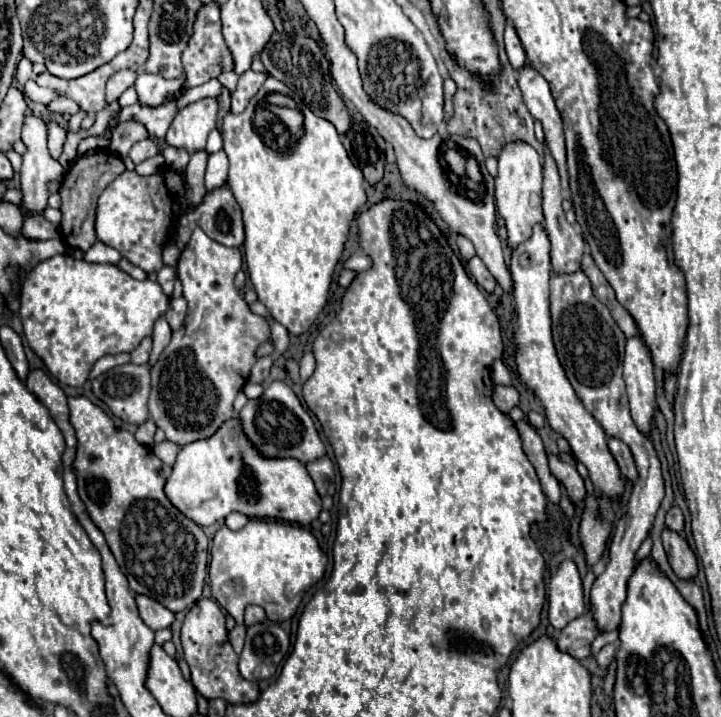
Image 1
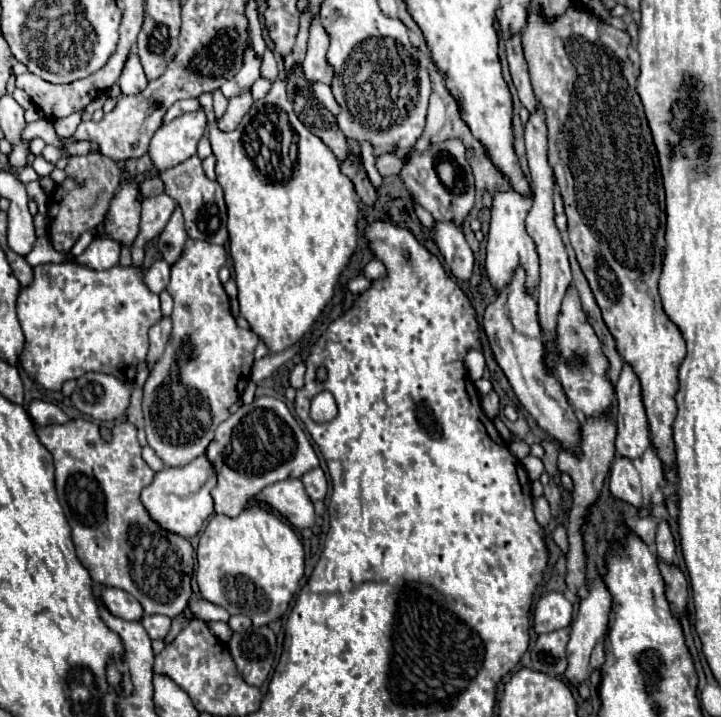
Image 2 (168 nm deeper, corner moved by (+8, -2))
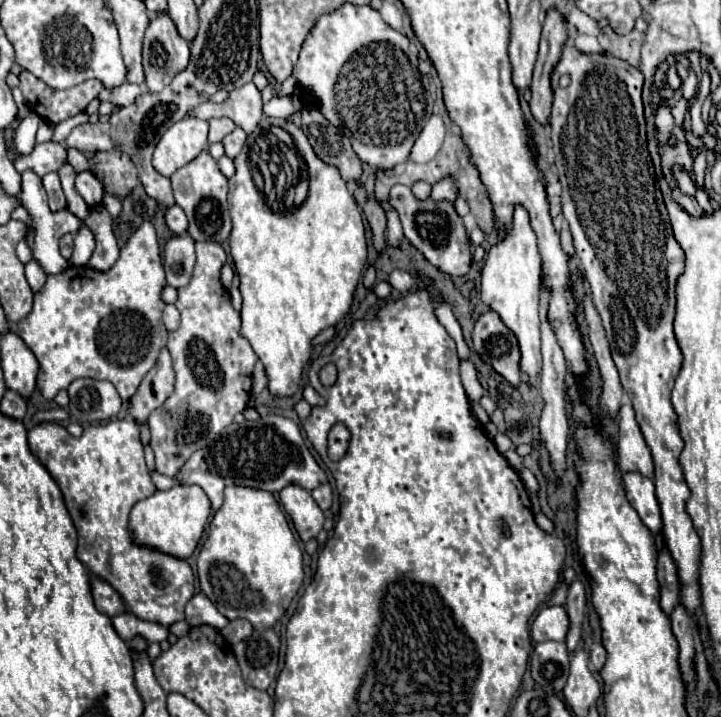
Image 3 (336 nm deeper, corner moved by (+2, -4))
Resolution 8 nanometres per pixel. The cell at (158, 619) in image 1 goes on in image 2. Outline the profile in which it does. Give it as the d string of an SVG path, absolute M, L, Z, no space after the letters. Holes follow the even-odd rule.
M104 588L102 590L102 600L106 604L106 608L122 618L122 620L130 620L130 622L140 622L144 616L144 608L140 606L140 602L136 598L132 598L132 594L124 592L124 590L116 590L116 588Z

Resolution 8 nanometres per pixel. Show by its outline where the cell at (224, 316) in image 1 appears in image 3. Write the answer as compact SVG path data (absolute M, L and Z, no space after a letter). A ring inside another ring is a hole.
M196 242L196 264L192 280L186 288L178 290L178 302L176 308L182 316L180 328L168 334L168 352L174 362L176 370L176 388L172 396L166 400L166 404L152 412L148 426L150 426L150 446L156 456L156 470L160 474L166 474L174 478L178 474L178 468L192 456L192 452L206 448L222 428L232 424L232 418L238 412L244 412L250 388L252 388L252 368L258 362L258 356L254 356L254 350L250 348L248 340L240 336L240 312L232 308L232 302L228 300L228 292L220 282L220 268L226 262L226 252L218 242Z

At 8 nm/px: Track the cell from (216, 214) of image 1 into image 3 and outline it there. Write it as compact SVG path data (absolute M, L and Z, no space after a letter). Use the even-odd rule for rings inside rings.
M204 148L190 164L184 168L176 170L172 174L172 190L178 206L186 212L188 216L188 234L194 240L212 240L212 242L224 242L230 234L230 214L228 214L228 180L226 176L218 170L216 160L210 156L210 152Z

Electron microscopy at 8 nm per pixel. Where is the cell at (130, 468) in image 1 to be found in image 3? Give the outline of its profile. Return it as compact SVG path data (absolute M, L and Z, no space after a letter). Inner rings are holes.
M112 420L106 424L90 424L84 428L80 438L68 434L68 430L56 422L38 424L28 432L30 452L40 460L40 464L50 472L64 494L66 508L78 530L76 556L88 568L90 574L106 580L126 602L128 612L146 622L156 622L162 626L172 626L178 620L184 620L184 606L194 596L194 574L186 560L162 554L158 550L136 546L128 532L128 514L130 508L156 492L156 486L150 480L144 448L140 444L140 430L134 420Z

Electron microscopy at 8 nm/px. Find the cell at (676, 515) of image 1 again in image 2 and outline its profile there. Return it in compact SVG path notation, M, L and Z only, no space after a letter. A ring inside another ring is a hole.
M666 520L658 522L658 532L656 532L656 550L658 558L664 562L674 562L674 552L676 552L676 542L670 530L670 524Z

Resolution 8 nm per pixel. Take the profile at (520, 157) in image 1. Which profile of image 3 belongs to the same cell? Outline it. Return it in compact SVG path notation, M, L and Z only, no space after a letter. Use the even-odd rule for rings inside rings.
M518 206L514 210L512 230L504 240L500 240L486 256L482 268L482 284L480 284L480 298L490 310L494 310L502 322L514 332L518 346L520 346L520 370L528 378L530 386L536 386L540 370L542 370L542 356L540 356L540 316L538 316L538 302L540 302L540 254L536 248L536 234L530 226L528 212Z

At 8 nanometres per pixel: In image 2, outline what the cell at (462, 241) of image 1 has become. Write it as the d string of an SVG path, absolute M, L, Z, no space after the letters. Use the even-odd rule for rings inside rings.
M412 198L412 202L414 202L414 212L416 216L418 216L419 221L426 228L432 228L434 226L435 220L432 215L424 210L415 200Z

